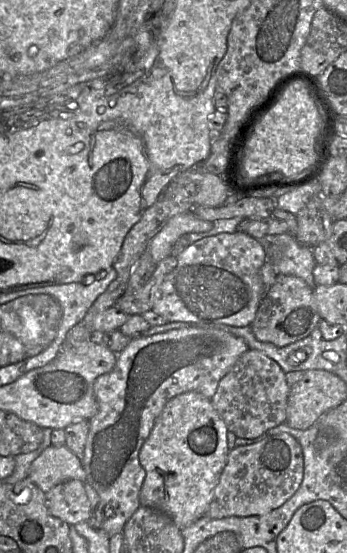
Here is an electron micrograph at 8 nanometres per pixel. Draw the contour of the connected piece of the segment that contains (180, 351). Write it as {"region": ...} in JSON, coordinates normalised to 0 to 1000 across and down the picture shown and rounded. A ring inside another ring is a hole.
{"region":[[[550,590],[499,595],[438,608],[378,613],[372,622],[337,640],[329,667],[274,687],[271,711],[282,745],[256,759],[256,783],[233,835],[248,855],[248,872],[282,892],[294,917],[303,920],[303,939],[291,957],[317,971],[354,964],[360,948],[406,915],[401,892],[418,864],[418,850],[403,839],[401,819],[478,729],[542,707],[571,709],[608,722],[634,687],[712,633],[718,627],[697,611],[648,597]]]}

